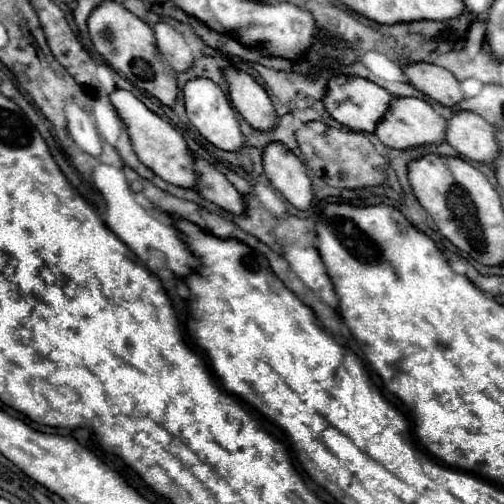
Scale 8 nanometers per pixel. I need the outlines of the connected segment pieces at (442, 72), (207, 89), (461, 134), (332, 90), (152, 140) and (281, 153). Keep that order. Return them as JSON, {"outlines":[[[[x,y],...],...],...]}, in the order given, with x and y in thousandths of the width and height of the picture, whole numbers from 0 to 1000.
{"outlines":[[[[821,123],[802,131],[798,143],[825,179],[881,210],[901,210],[921,194],[909,159],[885,135],[849,123]]],[[[381,155],[369,163],[365,179],[365,210],[369,210],[369,230],[377,246],[429,294],[437,298],[472,298],[480,290],[480,266],[476,266],[476,246],[464,230],[464,214],[452,202],[452,190],[440,183],[440,175],[421,163],[417,155]]],[[[913,218],[897,226],[885,246],[885,282],[917,313],[960,321],[968,329],[976,329],[992,306],[976,246],[960,242],[960,234],[937,226],[933,218]]],[[[659,147],[651,155],[647,167],[647,187],[643,187],[643,214],[647,222],[671,238],[675,246],[683,246],[694,258],[706,262],[742,262],[750,238],[758,238],[758,230],[766,226],[766,218],[774,214],[774,198],[778,187],[770,179],[762,179],[758,171],[714,155],[714,151],[687,151],[687,147]]],[[[230,175],[218,187],[218,202],[230,214],[230,222],[238,226],[238,234],[246,238],[258,278],[262,278],[262,294],[270,302],[270,310],[306,341],[313,345],[321,357],[361,369],[361,373],[385,373],[393,361],[393,345],[385,341],[385,317],[381,306],[373,302],[369,278],[329,242],[321,238],[313,226],[306,226],[302,218],[294,218],[262,183]]],[[[536,282],[520,306],[524,345],[536,365],[587,413],[607,417],[619,405],[619,365],[603,325],[560,286]]]]}

